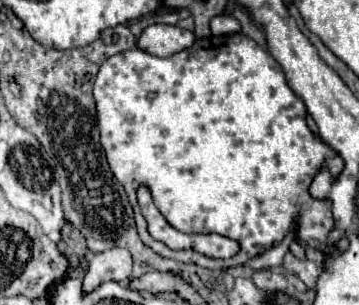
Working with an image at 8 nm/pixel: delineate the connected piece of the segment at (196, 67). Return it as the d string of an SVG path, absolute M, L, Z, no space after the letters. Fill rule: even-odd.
M236 33L236 35L224 35L224 37L198 39L194 43L194 47L190 47L186 51L180 51L178 55L172 55L172 57L156 57L156 55L150 55L148 51L144 51L144 49L130 49L130 51L118 53L118 55L106 59L106 63L102 63L102 67L100 67L96 83L94 83L94 101L96 101L100 145L102 145L104 153L106 153L110 171L114 173L114 177L126 189L128 201L130 201L130 205L134 209L134 221L136 221L140 239L150 249L154 249L158 255L178 259L178 261L184 261L184 263L196 263L196 265L206 267L206 269L214 269L214 267L216 269L228 269L228 267L234 267L234 265L244 265L252 257L264 253L268 247L272 247L278 241L282 241L282 237L288 233L292 221L298 221L298 237L296 237L296 241L300 245L304 245L304 247L310 245L310 247L316 247L316 249L326 253L326 231L330 231L330 227L334 227L334 221L330 219L330 203L314 203L314 199L310 199L308 185L312 183L314 171L318 171L318 167L322 167L322 163L326 163L326 159L330 159L330 147L326 147L320 141L318 135L310 133L310 129L306 125L306 107L304 107L302 99L298 99L298 95L290 89L280 63L266 49L262 49L258 43L254 43L250 37ZM142 185L150 189L156 207L168 219L168 223L174 225L178 231L182 231L182 233L218 233L222 237L228 237L228 239L232 239L232 241L236 241L240 245L238 255L234 255L230 259L212 259L212 257L206 257L206 255L202 255L198 251L192 251L192 249L172 251L164 243L152 239L150 233L146 231L146 223L144 223L144 217L142 217L138 201L136 201L136 191Z

